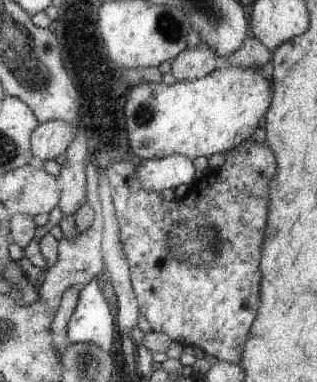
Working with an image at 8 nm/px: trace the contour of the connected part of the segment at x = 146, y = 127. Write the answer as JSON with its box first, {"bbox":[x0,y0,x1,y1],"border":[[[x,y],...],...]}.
{"bbox":[124,65,271,159],"border":[[[224,65],[211,71],[206,77],[197,80],[176,81],[173,85],[163,82],[142,82],[133,87],[127,95],[124,106],[128,143],[140,159],[162,159],[174,154],[190,158],[204,156],[210,158],[214,153],[224,153],[239,143],[250,139],[265,116],[271,102],[271,67],[257,71],[242,69],[234,65]]]}

